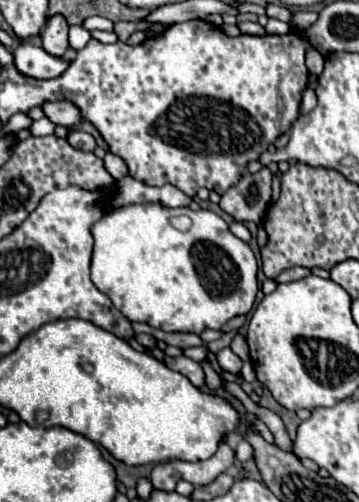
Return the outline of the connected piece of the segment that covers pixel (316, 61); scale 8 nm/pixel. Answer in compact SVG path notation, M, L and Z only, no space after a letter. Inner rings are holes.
M316 49L308 51L308 53L306 53L306 67L308 67L308 71L310 71L312 75L318 77L318 75L324 71L324 57L322 57Z

